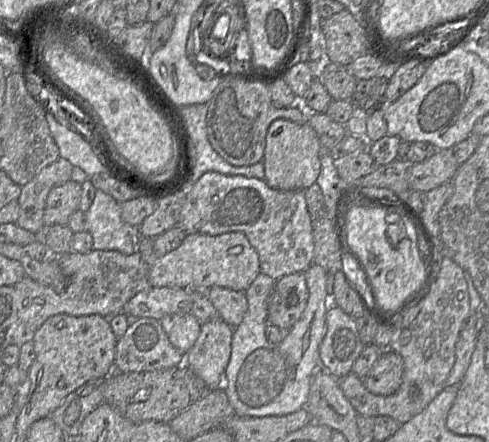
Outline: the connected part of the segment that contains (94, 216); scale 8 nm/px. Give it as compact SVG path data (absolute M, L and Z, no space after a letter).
M96 189L94 200L86 211L86 231L93 238L93 249L114 250L133 254L138 247L136 229L127 226L120 212L120 204L113 197Z

